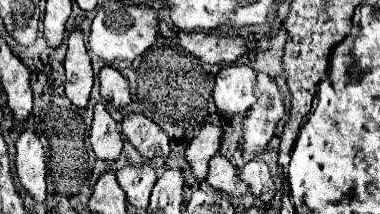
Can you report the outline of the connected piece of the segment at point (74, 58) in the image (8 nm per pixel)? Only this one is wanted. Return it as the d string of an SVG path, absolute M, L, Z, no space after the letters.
M79 29L71 31L67 45L69 47L65 59L65 75L67 75L65 95L75 107L85 109L93 87L93 71L91 71L91 59L83 43L83 33Z

